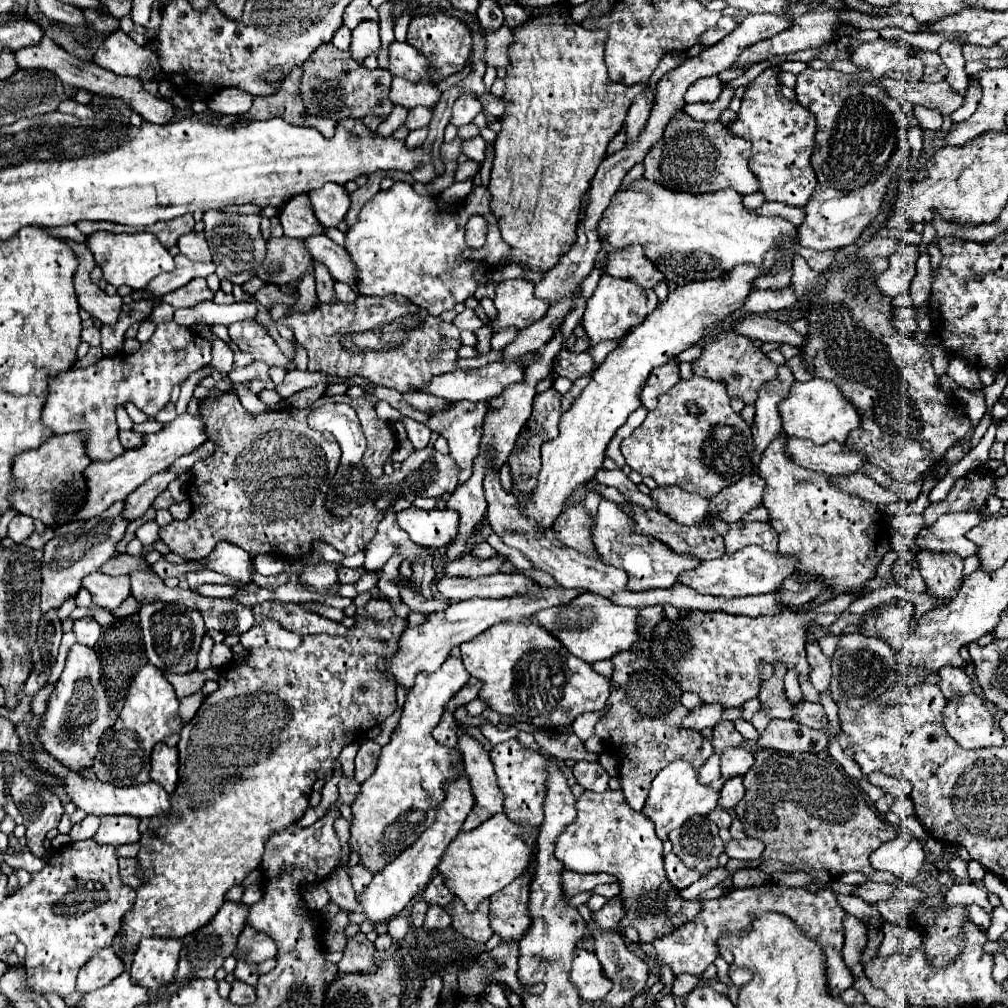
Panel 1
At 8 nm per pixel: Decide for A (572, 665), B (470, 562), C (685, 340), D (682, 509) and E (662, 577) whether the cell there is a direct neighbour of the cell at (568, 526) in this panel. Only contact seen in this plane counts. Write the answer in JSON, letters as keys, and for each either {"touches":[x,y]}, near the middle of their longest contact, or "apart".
{"A":"apart","B":"apart","C":{"touches":[558,516]},"D":"apart","E":{"touches":[591,539]}}

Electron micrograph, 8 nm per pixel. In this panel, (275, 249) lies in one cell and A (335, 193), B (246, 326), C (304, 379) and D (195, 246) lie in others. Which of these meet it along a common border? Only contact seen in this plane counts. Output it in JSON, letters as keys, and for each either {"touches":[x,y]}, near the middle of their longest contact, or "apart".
{"A":"apart","B":"apart","C":"apart","D":"apart"}

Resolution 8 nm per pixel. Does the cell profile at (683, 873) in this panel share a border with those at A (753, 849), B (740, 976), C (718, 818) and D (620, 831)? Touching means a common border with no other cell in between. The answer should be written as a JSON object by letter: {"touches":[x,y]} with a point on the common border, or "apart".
{"A":"apart","B":"apart","C":"apart","D":{"touches":[666,877]}}

